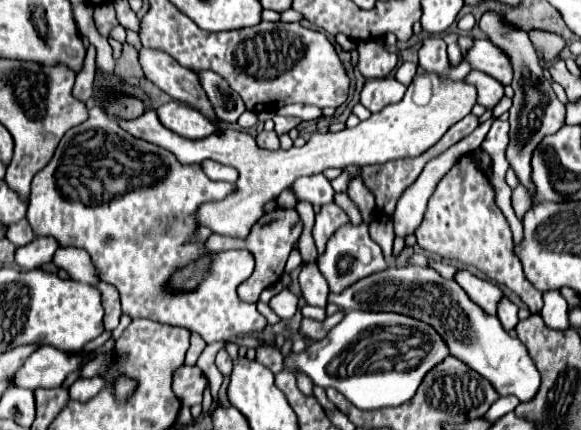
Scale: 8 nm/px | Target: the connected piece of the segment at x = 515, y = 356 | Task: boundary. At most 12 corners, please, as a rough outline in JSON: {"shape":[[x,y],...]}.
{"shape":[[387,268],[329,302],[431,324],[501,396],[539,372],[519,338],[433,268]]}

